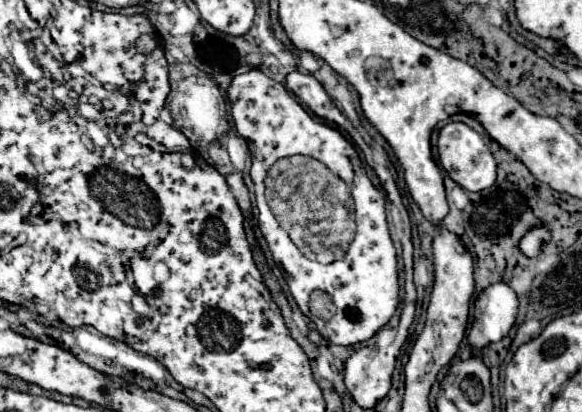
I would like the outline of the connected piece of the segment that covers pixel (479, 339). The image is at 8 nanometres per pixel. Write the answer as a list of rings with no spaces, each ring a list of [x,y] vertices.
[[[493,283],[475,299],[475,319],[469,329],[469,343],[477,349],[503,339],[517,317],[517,295],[507,283]]]

